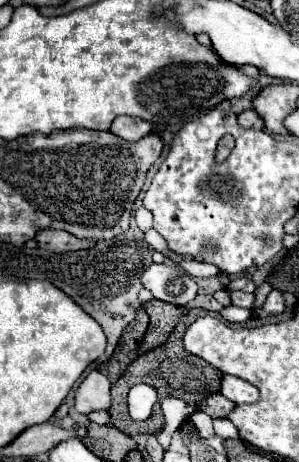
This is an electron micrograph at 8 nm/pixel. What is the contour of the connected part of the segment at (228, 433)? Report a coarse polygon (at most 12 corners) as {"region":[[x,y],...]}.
{"region":[[224,417],[214,419],[214,433],[222,439],[238,439],[236,427]]}

